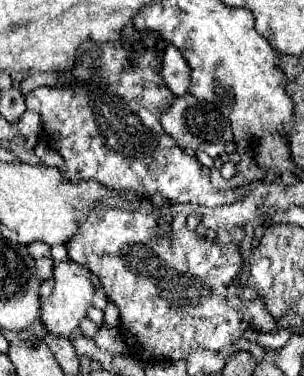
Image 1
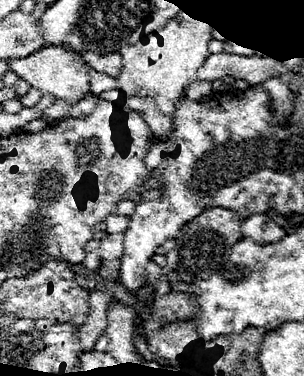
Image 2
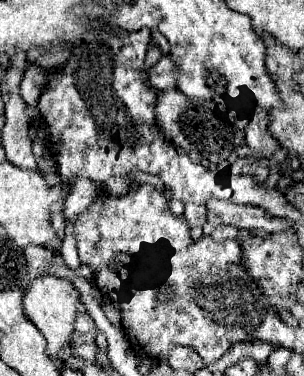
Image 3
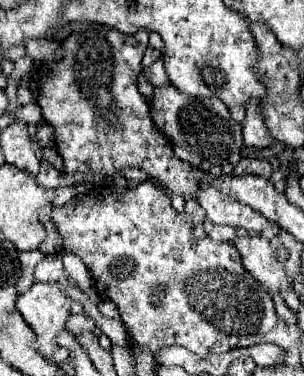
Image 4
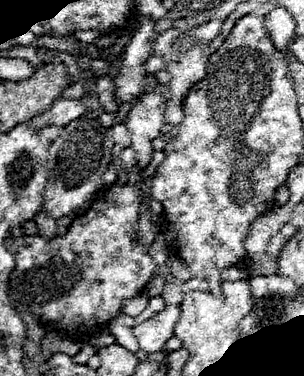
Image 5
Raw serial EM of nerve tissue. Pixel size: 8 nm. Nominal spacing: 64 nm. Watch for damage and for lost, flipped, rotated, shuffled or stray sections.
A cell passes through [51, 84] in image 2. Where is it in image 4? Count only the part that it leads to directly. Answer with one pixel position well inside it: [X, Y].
[44, 308]

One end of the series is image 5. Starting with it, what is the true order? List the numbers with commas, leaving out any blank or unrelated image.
5, 4, 3, 2, 1

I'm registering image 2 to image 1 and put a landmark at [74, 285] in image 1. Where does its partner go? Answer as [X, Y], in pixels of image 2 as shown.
[72, 93]

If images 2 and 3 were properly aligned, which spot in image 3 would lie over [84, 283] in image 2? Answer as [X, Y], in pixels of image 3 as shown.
[258, 236]

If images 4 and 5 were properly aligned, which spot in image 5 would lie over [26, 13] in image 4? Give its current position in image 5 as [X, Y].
[21, 360]

